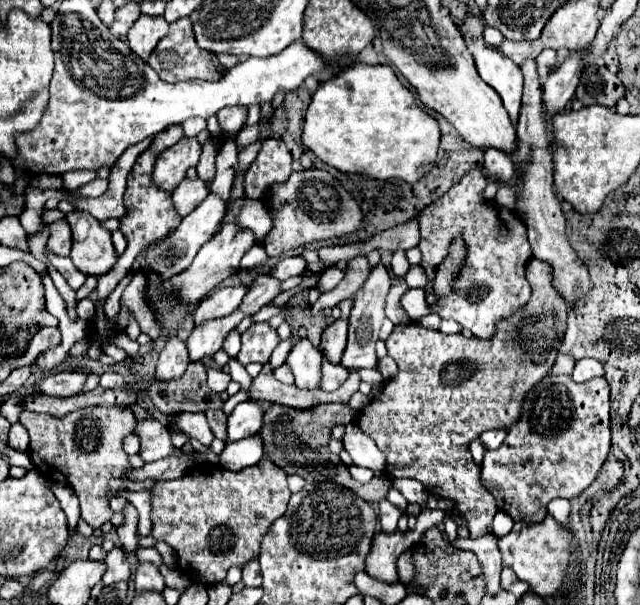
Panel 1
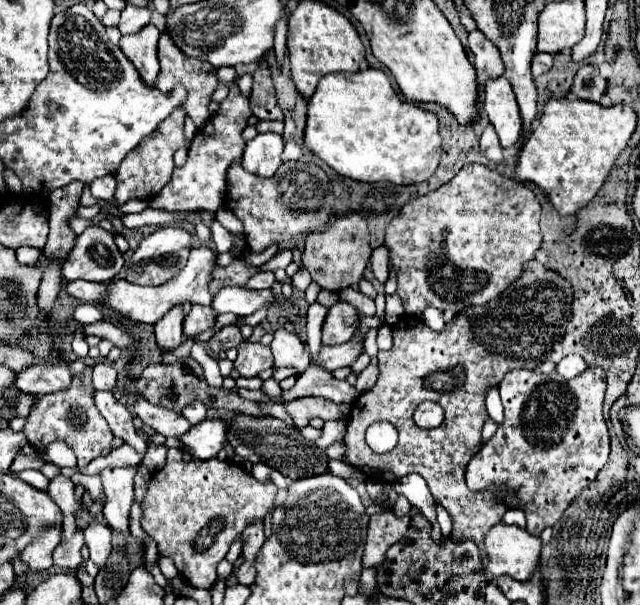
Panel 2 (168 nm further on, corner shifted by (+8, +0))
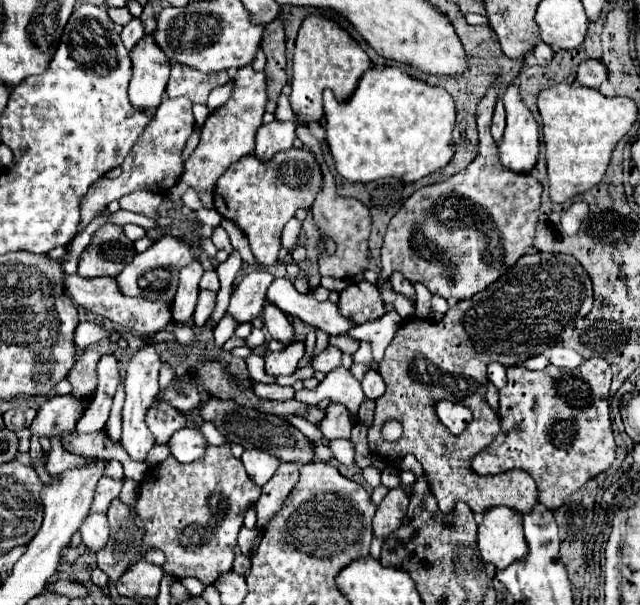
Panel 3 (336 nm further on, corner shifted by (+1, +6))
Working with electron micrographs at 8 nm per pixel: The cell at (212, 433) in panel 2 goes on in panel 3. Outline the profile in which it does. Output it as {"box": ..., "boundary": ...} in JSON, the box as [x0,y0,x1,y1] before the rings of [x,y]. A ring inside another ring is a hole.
{"box":[170,427,208,463],"boundary":[[[184,427],[176,431],[170,439],[172,457],[176,457],[180,463],[192,463],[204,457],[206,447],[208,447],[208,441],[196,427]]]}

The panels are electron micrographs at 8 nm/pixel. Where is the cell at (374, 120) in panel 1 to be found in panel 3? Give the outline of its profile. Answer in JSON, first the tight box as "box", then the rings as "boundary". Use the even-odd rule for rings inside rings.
{"box":[324,67,456,183],"boundary":[[[370,67],[358,81],[348,101],[338,101],[336,95],[324,91],[324,127],[326,143],[336,163],[336,171],[348,181],[368,183],[382,177],[396,177],[406,183],[418,181],[438,169],[442,169],[454,155],[452,129],[456,119],[456,107],[452,95],[440,87],[430,87],[412,79],[398,67]]]}

